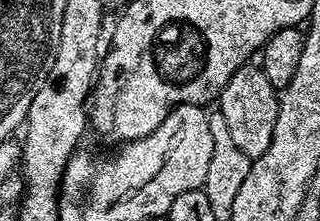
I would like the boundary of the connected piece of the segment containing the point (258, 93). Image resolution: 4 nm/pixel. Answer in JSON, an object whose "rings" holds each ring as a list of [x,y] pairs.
{"rings":[[[244,66],[235,71],[233,78],[217,97],[217,111],[225,118],[229,126],[229,135],[241,154],[252,158],[265,154],[269,150],[269,141],[273,138],[273,125],[277,122],[280,93],[265,78],[262,67]]]}

